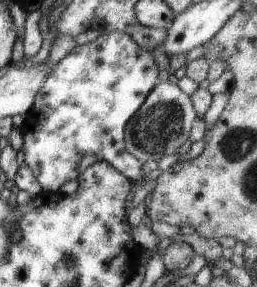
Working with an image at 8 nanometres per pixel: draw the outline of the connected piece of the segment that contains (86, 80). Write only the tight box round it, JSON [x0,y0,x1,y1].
[20,31,159,192]

